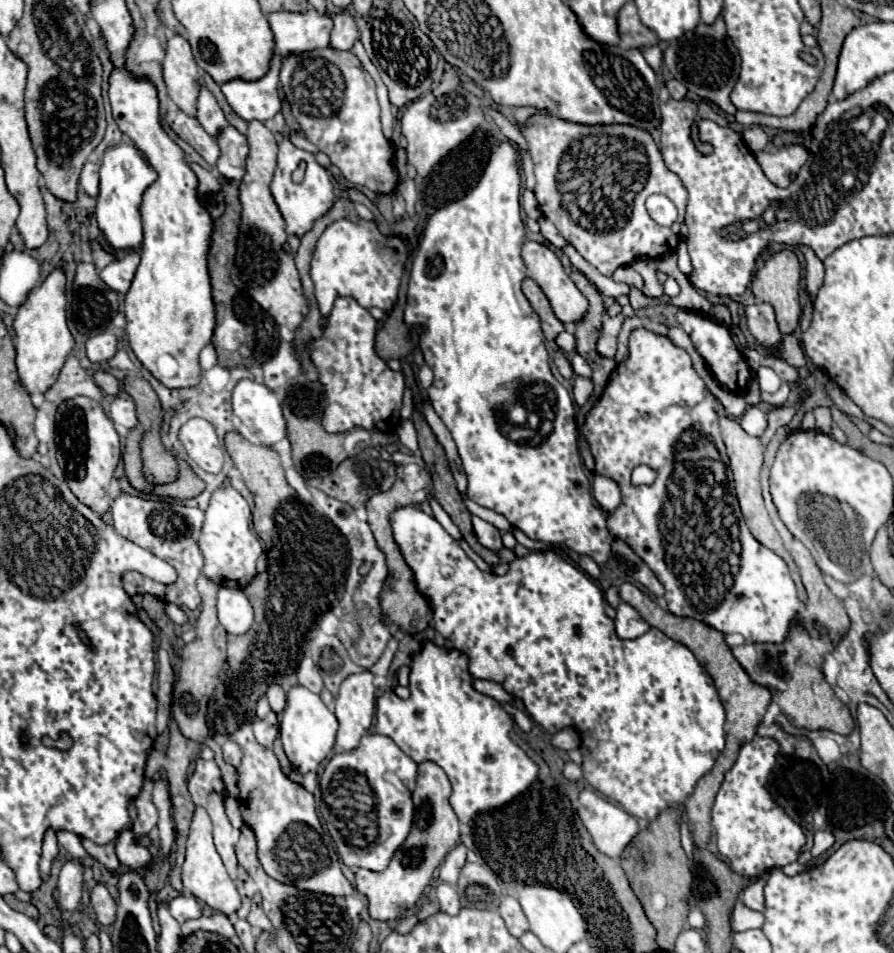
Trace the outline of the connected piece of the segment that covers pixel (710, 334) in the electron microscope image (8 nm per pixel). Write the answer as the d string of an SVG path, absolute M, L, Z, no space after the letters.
M680 310L678 312L678 322L684 328L684 332L692 338L698 354L706 360L706 364L712 370L712 374L716 376L716 380L724 388L728 388L730 392L744 394L744 386L748 386L748 380L750 380L750 368L748 368L744 356L740 354L740 350L734 346L728 326L712 322L708 316L702 316L702 314L690 312L690 310Z

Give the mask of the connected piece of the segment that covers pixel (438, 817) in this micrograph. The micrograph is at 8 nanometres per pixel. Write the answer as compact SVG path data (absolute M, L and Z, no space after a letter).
M434 762L418 764L418 784L412 794L414 798L414 826L404 840L404 844L394 852L392 862L382 872L372 872L364 868L356 868L356 890L368 898L370 916L376 920L394 920L402 916L408 908L412 908L422 896L424 888L430 884L434 870L440 866L444 856L458 844L458 818L448 802L450 798L450 782L444 770Z

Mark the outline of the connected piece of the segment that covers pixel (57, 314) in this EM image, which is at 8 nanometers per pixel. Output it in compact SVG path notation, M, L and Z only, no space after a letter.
M54 268L48 278L34 288L26 302L20 306L14 318L16 332L16 366L20 374L20 382L30 394L46 392L58 378L60 368L64 366L68 354L74 348L74 338L66 324L66 274L62 268Z

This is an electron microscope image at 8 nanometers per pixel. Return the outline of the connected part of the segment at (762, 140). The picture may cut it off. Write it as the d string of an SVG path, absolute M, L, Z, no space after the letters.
M760 126L746 128L746 130L742 132L742 138L744 138L744 142L748 144L748 148L750 148L752 152L762 150L762 148L766 146L766 142L768 142L768 136L766 136L766 132L764 132Z

